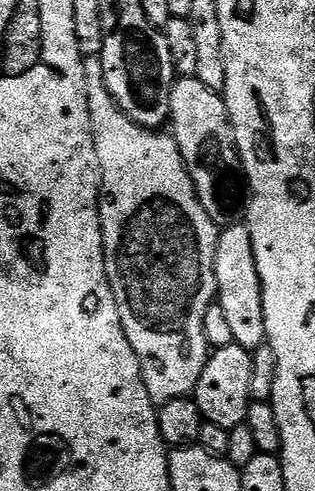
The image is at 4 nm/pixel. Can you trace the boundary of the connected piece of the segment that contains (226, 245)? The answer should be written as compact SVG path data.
M247 224L229 225L216 238L216 295L226 315L233 342L249 351L265 344L264 300Z

